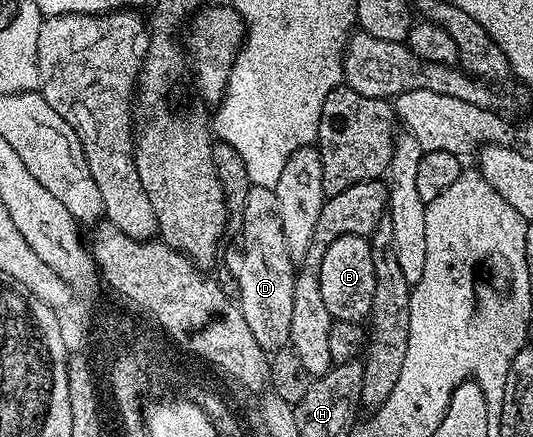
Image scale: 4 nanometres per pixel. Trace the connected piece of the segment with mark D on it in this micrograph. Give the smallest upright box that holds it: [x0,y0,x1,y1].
[228,186,297,352]

